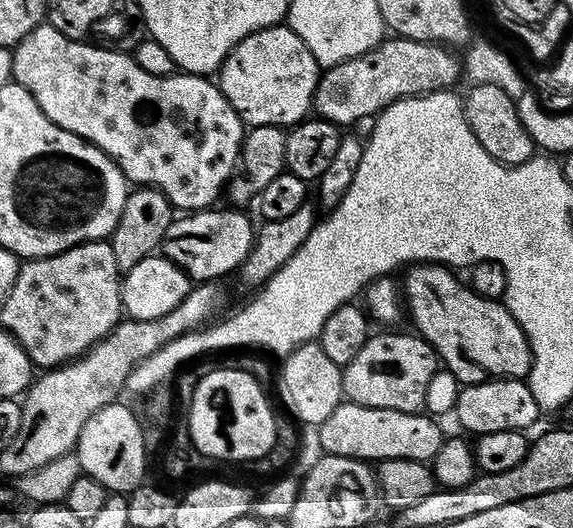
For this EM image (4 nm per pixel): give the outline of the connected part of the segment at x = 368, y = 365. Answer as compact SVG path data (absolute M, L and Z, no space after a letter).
M382 330L382 333L371 335L369 340L364 342L360 354L352 358L342 368L342 394L351 404L360 406L372 406L384 410L400 410L401 412L421 413L425 409L425 394L428 391L428 384L433 376L439 372L440 361L434 353L434 348L428 341L417 334L409 336L406 332L390 332L394 330Z

